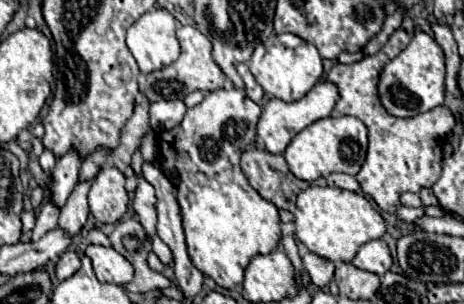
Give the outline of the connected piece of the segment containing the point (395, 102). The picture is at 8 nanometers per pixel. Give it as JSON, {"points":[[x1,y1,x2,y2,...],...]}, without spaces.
{"points":[[418,31,410,45,384,67,378,83,378,97,390,115,410,119,442,105,444,93,444,53,434,37]]}

